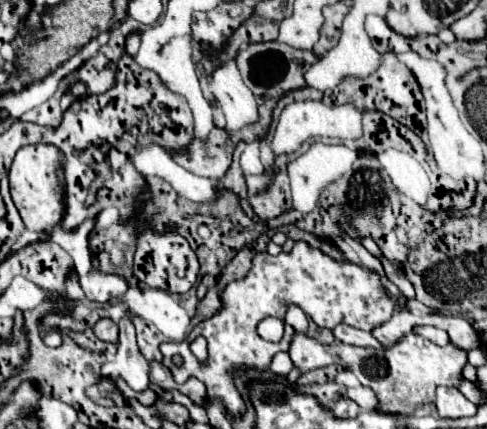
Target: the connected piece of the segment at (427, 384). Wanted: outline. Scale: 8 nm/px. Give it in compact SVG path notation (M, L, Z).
M294 334L288 354L294 368L298 368L302 374L334 362L346 364L364 386L370 386L376 392L380 412L414 412L416 406L434 402L436 388L458 386L462 382L462 368L466 366L466 352L454 348L454 344L440 348L418 334L408 334L402 338L402 342L384 350L358 348L342 342L332 342L330 346L326 346L310 336Z

